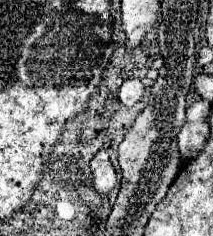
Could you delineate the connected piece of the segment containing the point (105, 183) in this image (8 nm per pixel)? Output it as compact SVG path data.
M99 149L95 153L95 157L91 159L89 167L91 167L91 173L93 173L93 183L91 183L93 189L101 197L105 197L107 193L111 193L115 189L115 185L117 185L117 173L115 173L111 161L109 161L107 151Z

